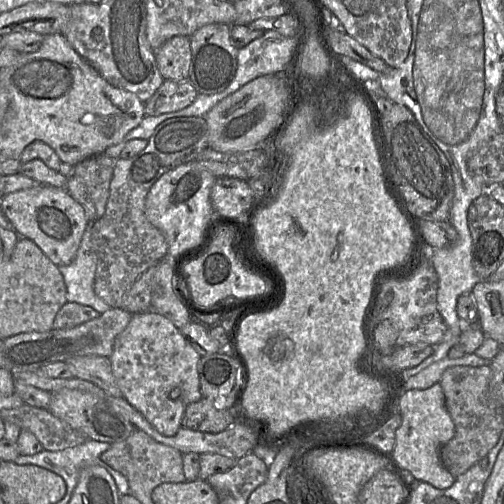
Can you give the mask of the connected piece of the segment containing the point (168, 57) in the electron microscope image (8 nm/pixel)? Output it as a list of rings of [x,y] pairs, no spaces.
[[[174,36],[155,50],[158,69],[165,80],[189,79],[192,61],[190,37]]]

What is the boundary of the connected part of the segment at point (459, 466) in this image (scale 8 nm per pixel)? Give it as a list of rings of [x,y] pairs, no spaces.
[[[490,364],[483,366],[448,367],[440,378],[446,408],[454,422],[454,436],[440,448],[443,466],[455,477],[483,459],[496,445],[503,429],[502,406],[492,399],[489,392]]]

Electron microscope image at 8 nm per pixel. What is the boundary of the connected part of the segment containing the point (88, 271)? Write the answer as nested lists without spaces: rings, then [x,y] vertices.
[[[89,222],[73,261],[68,265],[58,266],[58,269],[66,285],[67,300],[89,306],[102,314],[111,307],[94,292],[97,256],[91,233],[92,223]]]

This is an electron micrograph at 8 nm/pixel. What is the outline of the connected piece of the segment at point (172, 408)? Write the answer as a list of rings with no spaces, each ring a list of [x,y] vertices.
[[[149,309],[132,314],[109,359],[122,397],[160,434],[174,436],[186,407],[202,398],[197,369],[200,358],[169,319]]]

